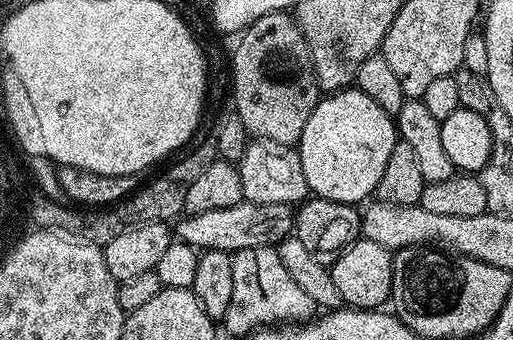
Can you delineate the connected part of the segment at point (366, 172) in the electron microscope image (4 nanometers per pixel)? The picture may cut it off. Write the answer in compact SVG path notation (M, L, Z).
M346 89L318 98L307 125L303 125L299 144L303 177L307 177L310 192L319 199L354 205L360 204L360 199L368 200L376 192L387 157L391 157L397 142L394 116L379 109L367 93Z

